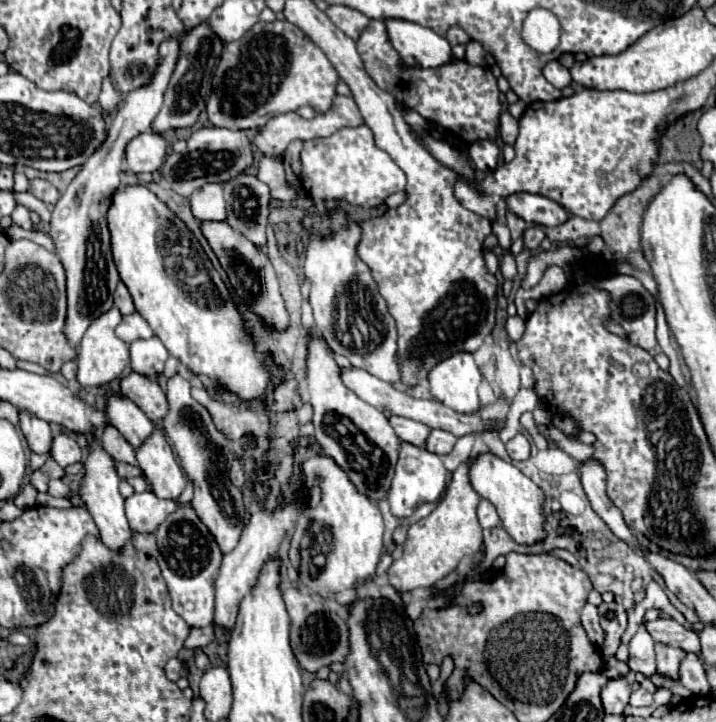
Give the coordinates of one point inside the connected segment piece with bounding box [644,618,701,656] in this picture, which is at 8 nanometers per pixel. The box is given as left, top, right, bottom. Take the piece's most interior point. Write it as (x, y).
(666, 630)

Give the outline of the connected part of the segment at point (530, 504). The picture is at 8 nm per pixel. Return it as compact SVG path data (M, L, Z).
M490 452L476 454L470 458L470 484L480 494L480 498L494 504L494 508L500 514L502 526L518 544L534 544L536 540L546 536L544 534L544 516L542 516L544 494L516 466L512 466L510 462L504 462L502 458L494 456Z

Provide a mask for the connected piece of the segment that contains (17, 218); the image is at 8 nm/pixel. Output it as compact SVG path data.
M16 206L12 212L12 222L18 224L20 228L30 230L32 228L32 220L30 220L30 212L24 206Z

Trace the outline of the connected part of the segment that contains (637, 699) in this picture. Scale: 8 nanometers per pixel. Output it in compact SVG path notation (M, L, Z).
M642 686L630 698L630 706L650 706L650 704L652 704L652 694L648 694Z

